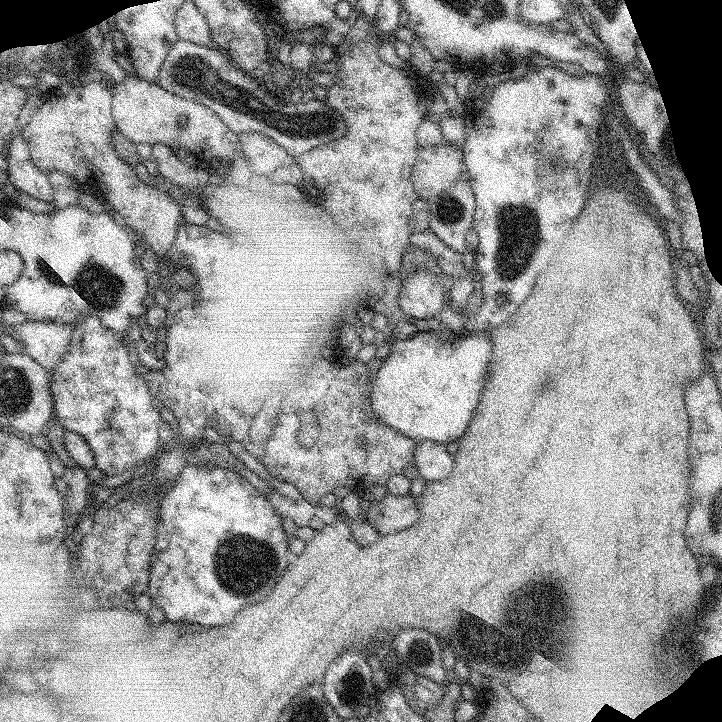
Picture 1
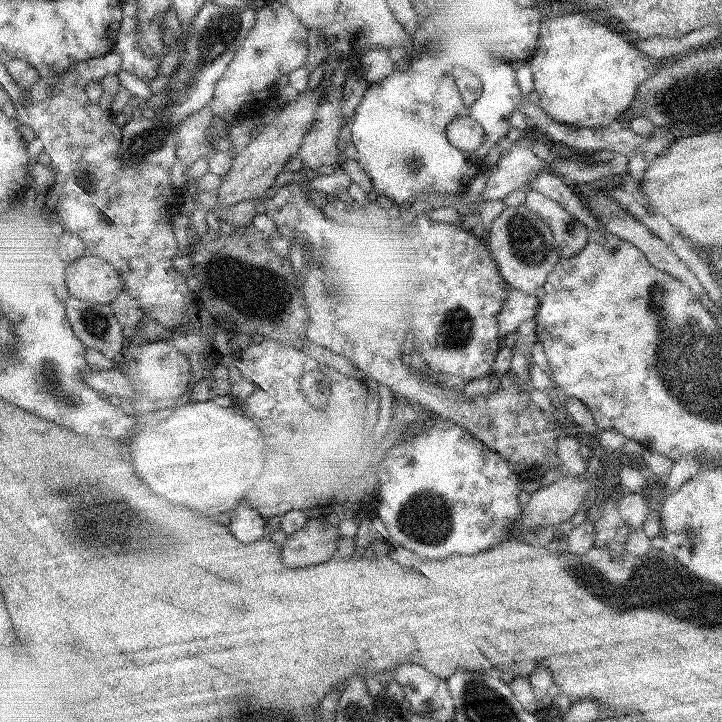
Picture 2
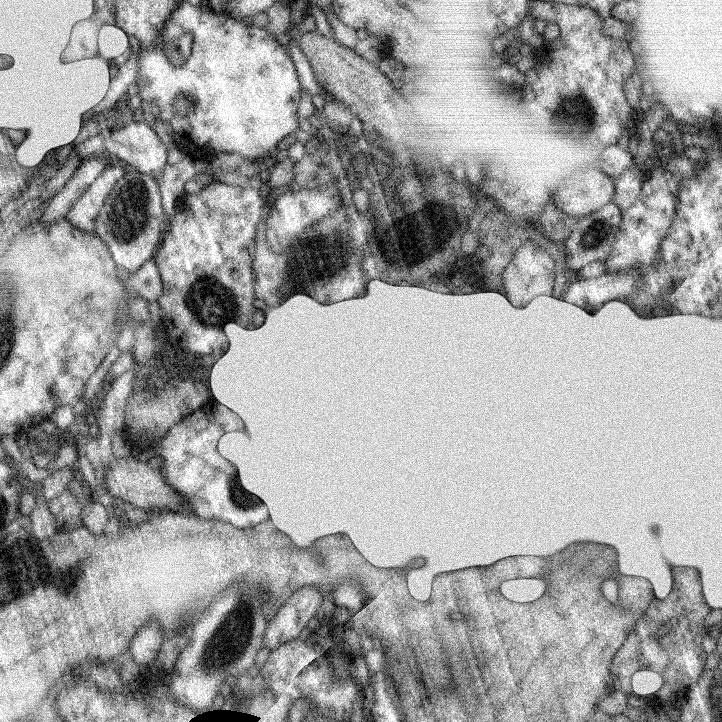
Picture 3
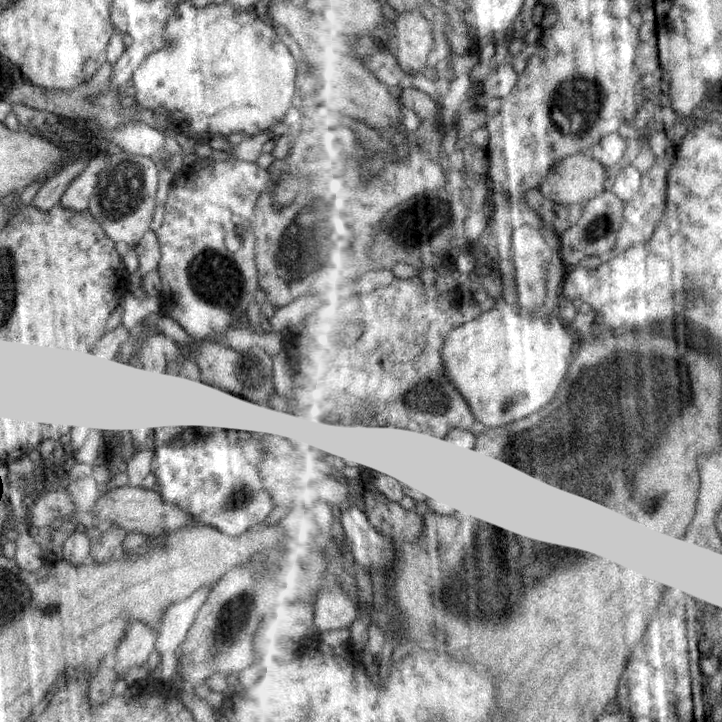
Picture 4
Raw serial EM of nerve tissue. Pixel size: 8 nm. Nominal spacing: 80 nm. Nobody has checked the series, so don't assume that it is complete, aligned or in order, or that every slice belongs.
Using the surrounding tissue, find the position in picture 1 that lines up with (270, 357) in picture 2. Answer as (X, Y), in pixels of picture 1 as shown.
(322, 371)

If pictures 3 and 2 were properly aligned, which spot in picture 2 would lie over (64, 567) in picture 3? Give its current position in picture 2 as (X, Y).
(617, 589)

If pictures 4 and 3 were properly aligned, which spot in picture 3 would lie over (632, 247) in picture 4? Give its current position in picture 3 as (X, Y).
(637, 254)

